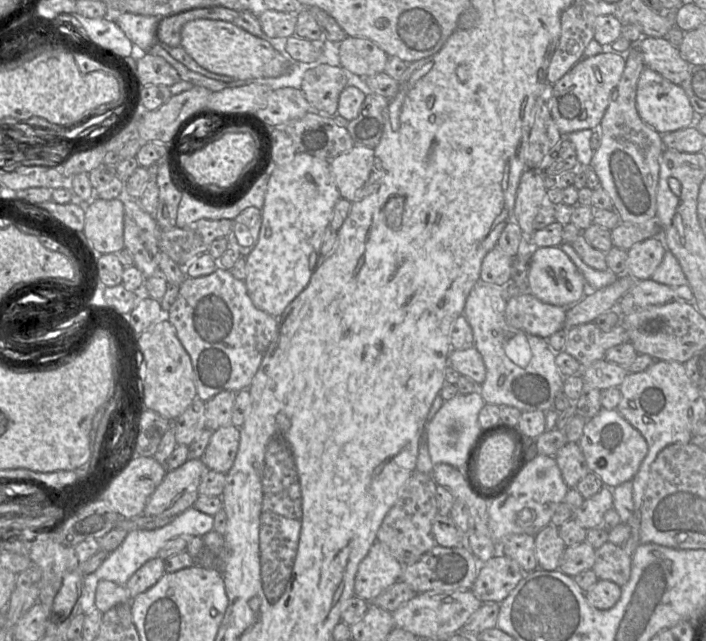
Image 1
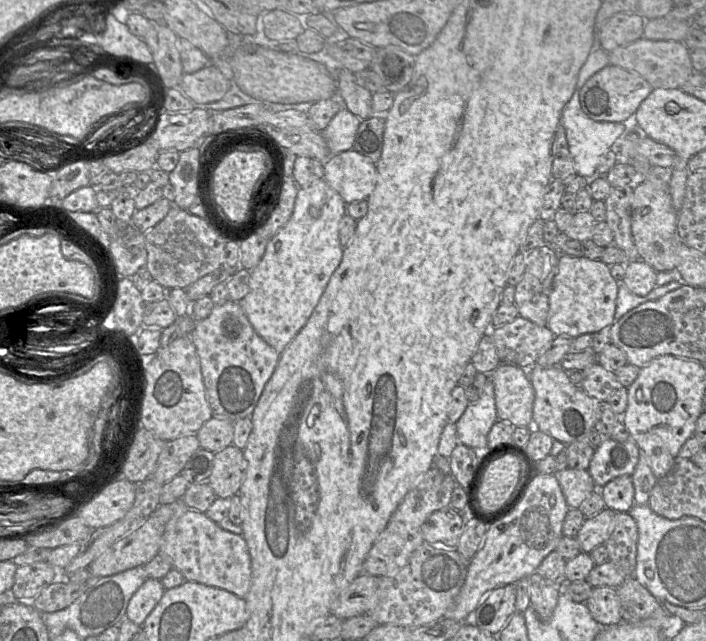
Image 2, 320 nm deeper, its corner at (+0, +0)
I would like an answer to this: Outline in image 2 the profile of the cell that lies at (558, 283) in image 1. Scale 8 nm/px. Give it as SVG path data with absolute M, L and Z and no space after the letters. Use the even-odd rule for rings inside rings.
M560 255L549 297L547 326L555 336L569 335L572 338L610 328L616 322L618 287L619 283L610 273L610 266L601 260Z

